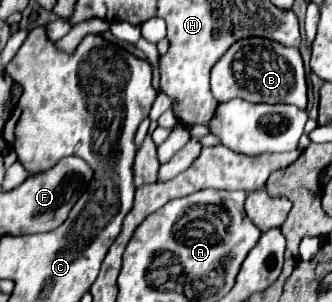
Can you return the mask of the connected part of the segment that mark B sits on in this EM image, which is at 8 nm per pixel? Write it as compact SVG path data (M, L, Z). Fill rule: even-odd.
M241 38L235 42L211 70L211 92L217 102L243 98L249 102L267 104L293 104L301 110L307 108L307 78L301 52L285 48L267 38Z

